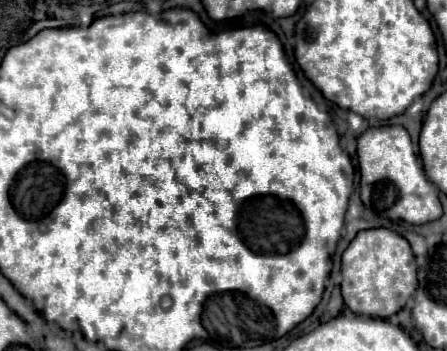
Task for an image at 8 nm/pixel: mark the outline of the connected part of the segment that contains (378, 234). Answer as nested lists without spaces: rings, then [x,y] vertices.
[[[372,228],[356,234],[342,254],[342,278],[344,304],[354,314],[370,318],[394,316],[404,308],[408,296],[412,296],[418,286],[416,262],[410,244],[388,228]]]

